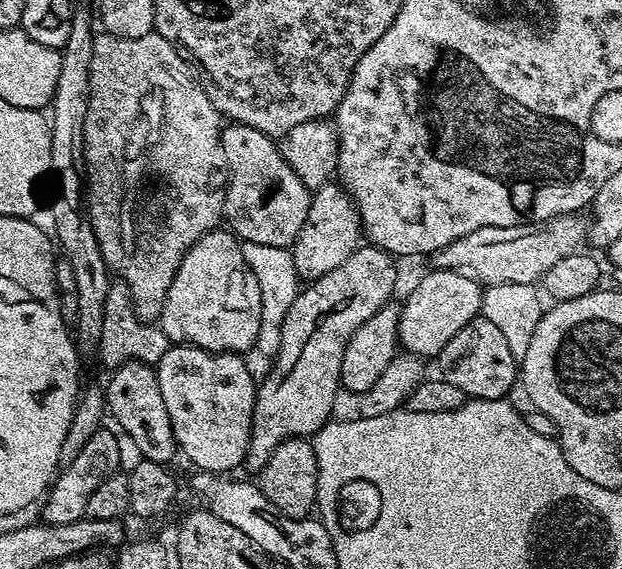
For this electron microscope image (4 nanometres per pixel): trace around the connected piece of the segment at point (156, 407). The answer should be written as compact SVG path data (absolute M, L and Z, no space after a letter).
M138 359L112 368L109 384L104 384L105 405L108 414L125 430L127 438L140 458L156 463L172 464L173 454L178 454L177 438L173 432L171 417L167 417L167 405L163 405L163 393L159 393L156 370Z

